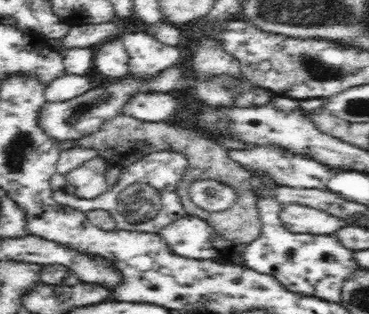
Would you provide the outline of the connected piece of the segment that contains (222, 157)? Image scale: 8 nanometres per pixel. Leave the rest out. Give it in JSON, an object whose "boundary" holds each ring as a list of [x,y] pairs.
{"boundary":[[[122,112],[114,118],[109,118],[104,124],[92,134],[83,136],[78,140],[59,141],[61,150],[68,150],[72,146],[81,146],[82,148],[93,148],[99,152],[99,156],[108,160],[118,168],[128,168],[128,165],[134,164],[142,156],[150,152],[162,152],[170,150],[172,152],[181,152],[187,158],[187,167],[182,175],[181,182],[178,182],[175,191],[181,200],[182,207],[188,210],[189,216],[198,217],[198,206],[192,202],[189,193],[189,186],[195,180],[217,180],[224,183],[234,190],[244,191],[246,194],[252,194],[254,186],[253,174],[246,170],[240,162],[232,160],[229,157],[229,148],[222,145],[216,138],[212,138],[198,128],[187,128],[178,126],[168,126],[172,122],[146,122],[138,120],[133,116],[128,116]]]}

